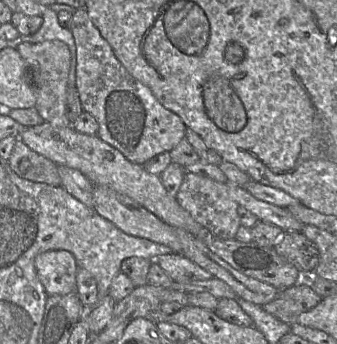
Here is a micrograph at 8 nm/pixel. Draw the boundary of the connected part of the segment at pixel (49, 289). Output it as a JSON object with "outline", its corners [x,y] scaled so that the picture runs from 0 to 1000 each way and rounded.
{"outline":[[[148,727],[104,750],[104,779],[142,860],[226,849],[226,797],[234,782],[214,735]]]}

